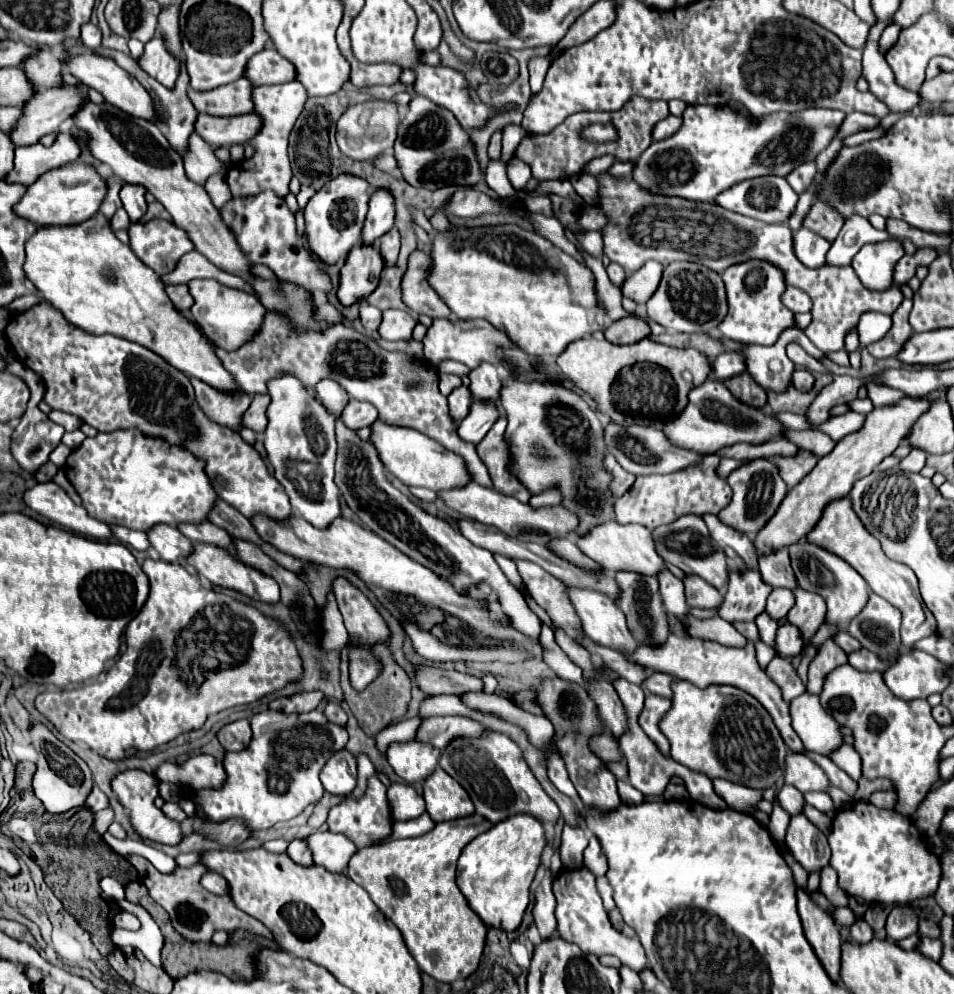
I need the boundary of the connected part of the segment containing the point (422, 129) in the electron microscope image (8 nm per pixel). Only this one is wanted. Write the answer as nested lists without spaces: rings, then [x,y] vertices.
[[[421,95],[411,99],[409,111],[399,123],[395,157],[405,181],[415,187],[439,189],[443,185],[475,185],[483,179],[469,133],[461,129],[459,121],[453,117],[453,113],[449,113],[449,109],[441,109]]]

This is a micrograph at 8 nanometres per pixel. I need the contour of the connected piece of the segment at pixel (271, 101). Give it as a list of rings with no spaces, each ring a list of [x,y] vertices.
[[[289,81],[283,85],[261,85],[253,89],[253,103],[255,113],[263,117],[263,127],[251,141],[255,155],[227,171],[227,185],[231,187],[233,197],[251,197],[265,189],[273,189],[279,197],[285,197],[289,193],[289,181],[293,175],[287,157],[287,137],[305,105],[305,87],[299,81]]]

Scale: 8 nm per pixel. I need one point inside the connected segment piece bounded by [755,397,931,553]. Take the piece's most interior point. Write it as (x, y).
(857, 454)

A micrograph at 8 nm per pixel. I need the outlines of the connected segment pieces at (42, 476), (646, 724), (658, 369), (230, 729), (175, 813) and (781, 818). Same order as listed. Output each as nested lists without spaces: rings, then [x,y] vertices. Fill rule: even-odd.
[[[51,461],[45,465],[45,467],[41,467],[37,473],[35,473],[35,479],[39,481],[39,483],[47,483],[47,481],[51,481],[53,477],[55,477],[55,473],[57,473],[57,465],[53,465]]]
[[[647,693],[645,707],[641,711],[641,727],[643,727],[643,731],[653,739],[653,743],[659,747],[659,751],[663,755],[669,755],[669,741],[661,733],[659,721],[669,711],[669,705],[671,705],[671,699],[663,699],[663,697],[657,697],[657,695]]]
[[[595,337],[577,339],[577,341],[569,343],[567,349],[557,357],[557,365],[559,365],[559,369],[563,371],[563,375],[565,375],[577,389],[581,389],[585,395],[589,395],[589,397],[593,399],[597,411],[603,413],[603,415],[607,415],[607,417],[611,419],[611,423],[615,423],[615,425],[629,425],[629,423],[635,423],[635,425],[643,425],[643,427],[661,427],[661,423],[667,423],[667,421],[675,419],[675,417],[685,409],[689,391],[691,391],[693,387],[697,387],[697,385],[703,385],[705,379],[707,379],[709,373],[711,373],[711,363],[709,363],[709,359],[707,359],[701,351],[697,351],[697,349],[675,349],[675,347],[667,347],[667,345],[655,343],[655,341],[651,341],[651,339],[641,339],[639,343],[633,343],[633,345],[613,345],[613,343],[609,343],[607,339],[595,339]]]
[[[241,719],[241,721],[235,721],[227,727],[223,727],[219,731],[219,741],[221,745],[227,749],[227,751],[241,751],[249,745],[251,741],[251,725],[247,719]],[[225,733],[231,733],[233,735],[233,741],[227,741],[225,739]]]
[[[169,801],[169,803],[163,805],[163,813],[165,813],[169,819],[175,819],[175,821],[179,821],[179,823],[187,819],[187,817],[185,817],[185,811],[181,811],[179,804],[173,803],[173,801]]]
[[[777,799],[773,801],[773,805],[775,805],[775,809],[773,809],[773,813],[771,813],[771,819],[769,819],[767,829],[773,839],[783,843],[785,841],[785,833],[787,833],[787,825],[789,825],[789,817],[787,817],[787,813],[779,807],[779,801],[777,801]]]

